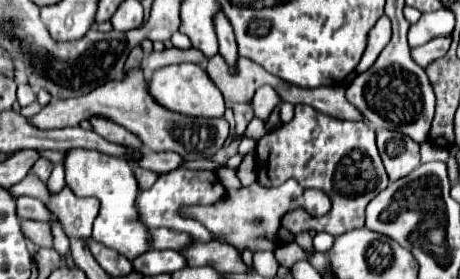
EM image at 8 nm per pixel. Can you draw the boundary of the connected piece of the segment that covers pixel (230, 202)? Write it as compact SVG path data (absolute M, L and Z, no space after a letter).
M293 179L283 183L283 187L273 187L265 189L253 183L251 187L241 187L239 191L227 191L227 195L219 201L219 205L209 205L209 207L197 207L197 209L185 209L189 217L197 217L207 229L211 229L219 241L233 241L237 249L251 249L255 251L275 251L279 247L277 239L277 229L281 225L281 217L289 209L304 208L313 210L314 216L325 215L331 209L329 196L319 189L301 189Z

